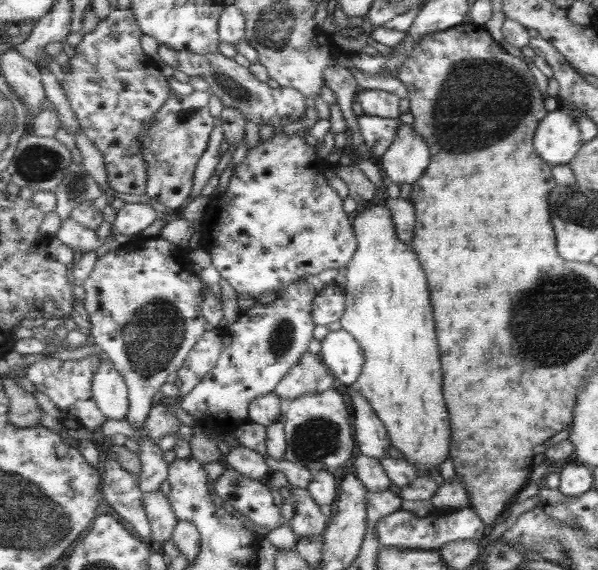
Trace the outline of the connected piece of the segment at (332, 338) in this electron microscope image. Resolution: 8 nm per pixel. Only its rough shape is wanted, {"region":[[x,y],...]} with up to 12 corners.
{"region":[[345,328],[329,332],[320,355],[345,385],[359,382],[363,344]]}

